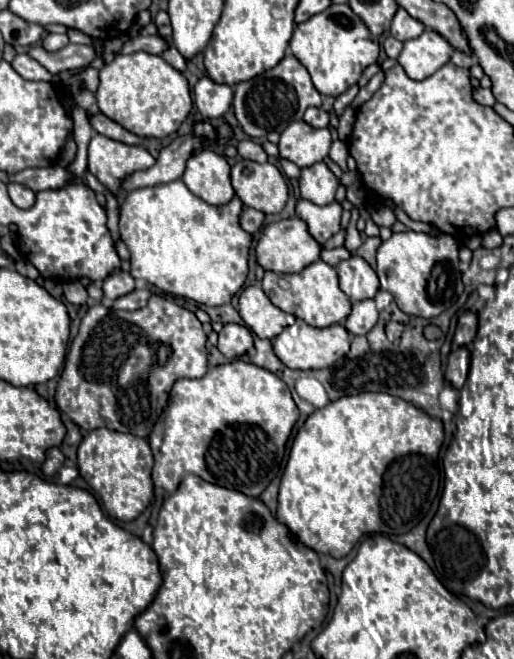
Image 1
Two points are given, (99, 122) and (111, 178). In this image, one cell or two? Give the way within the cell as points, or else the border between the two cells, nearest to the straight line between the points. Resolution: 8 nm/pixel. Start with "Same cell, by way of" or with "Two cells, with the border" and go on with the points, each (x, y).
Two cells, with the border (96, 133), (105, 135), (105, 137), (110, 137), (115, 141), (121, 141), (121, 143), (126, 143), (127, 145), (145, 146)

